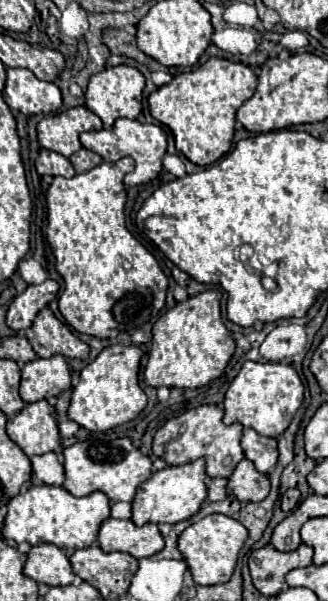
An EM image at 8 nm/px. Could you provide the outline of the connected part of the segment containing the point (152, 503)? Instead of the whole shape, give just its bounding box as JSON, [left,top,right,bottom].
[132,458,208,526]

